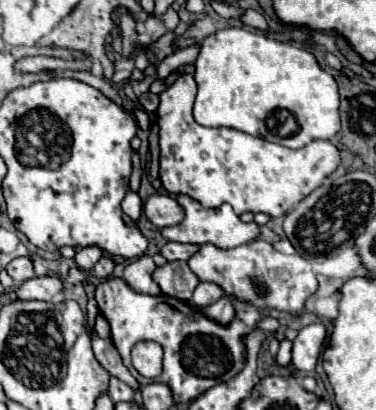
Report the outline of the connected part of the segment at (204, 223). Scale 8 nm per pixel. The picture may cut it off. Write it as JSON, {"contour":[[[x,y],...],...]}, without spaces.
{"contour":[[[178,195],[178,203],[184,207],[186,217],[182,223],[172,225],[172,227],[164,227],[160,233],[164,239],[168,241],[178,241],[178,243],[196,243],[196,245],[204,245],[204,243],[212,243],[220,249],[232,249],[244,243],[254,241],[260,235],[260,227],[256,223],[244,223],[240,221],[240,217],[232,211],[230,205],[222,205],[222,207],[214,207],[214,209],[206,209],[202,207],[198,201],[190,199],[188,195]]]}

